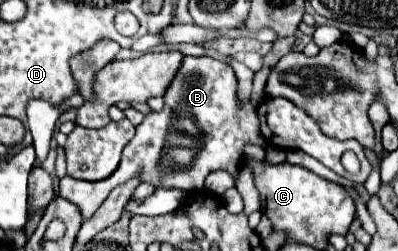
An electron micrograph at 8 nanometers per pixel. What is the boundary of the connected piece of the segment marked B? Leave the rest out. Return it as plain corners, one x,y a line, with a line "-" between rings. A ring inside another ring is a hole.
184,56
178,74
170,82
170,90
164,94
164,108
148,112
146,120
136,128
136,136
126,144
118,170
100,182
86,182
64,176
58,186
58,194
74,202
84,220
88,220
106,196
118,186
130,180
130,176
142,176
142,182
150,182
156,188
178,190
202,190
204,180
214,170
226,170
234,174
242,158
246,144
264,146
260,134
256,104
238,100
238,80
234,70
216,58
-
172,134
188,134
190,148
176,148
170,144

